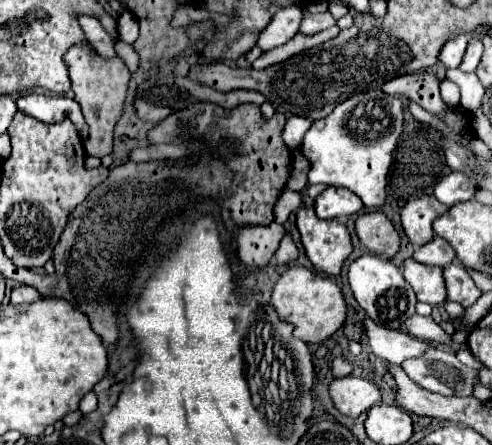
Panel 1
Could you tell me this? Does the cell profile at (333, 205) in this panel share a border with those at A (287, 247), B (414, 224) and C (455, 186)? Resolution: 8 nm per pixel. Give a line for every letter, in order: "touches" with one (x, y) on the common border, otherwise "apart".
A: apart
B: apart
C: apart

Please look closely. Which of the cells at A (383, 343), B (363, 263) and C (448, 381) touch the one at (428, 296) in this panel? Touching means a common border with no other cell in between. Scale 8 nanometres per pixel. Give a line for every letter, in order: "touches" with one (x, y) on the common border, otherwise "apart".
A: apart
B: touches (408, 284)
C: apart

